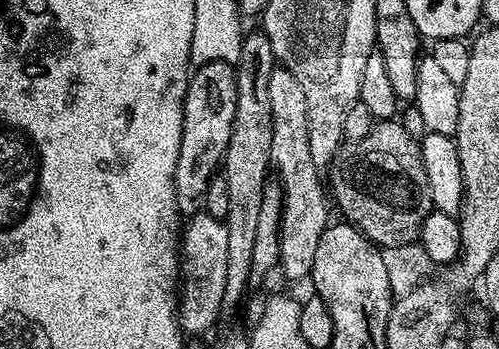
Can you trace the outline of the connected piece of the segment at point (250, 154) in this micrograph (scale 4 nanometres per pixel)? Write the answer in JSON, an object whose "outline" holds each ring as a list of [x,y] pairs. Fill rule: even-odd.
{"outline":[[[249,30],[242,41],[242,53],[238,53],[238,61],[235,63],[236,68],[236,112],[234,113],[234,125],[232,126],[232,136],[230,145],[224,154],[222,164],[222,174],[226,181],[226,197],[230,200],[230,213],[226,213],[224,224],[226,225],[226,293],[222,293],[222,312],[230,313],[244,299],[244,290],[249,290],[251,261],[253,260],[254,240],[257,238],[257,222],[261,215],[261,204],[263,191],[270,183],[270,168],[272,167],[272,158],[270,157],[270,141],[272,140],[272,114],[270,113],[270,73],[277,67],[277,61],[274,57],[274,49],[270,49],[270,41],[263,33],[263,30]]]}

